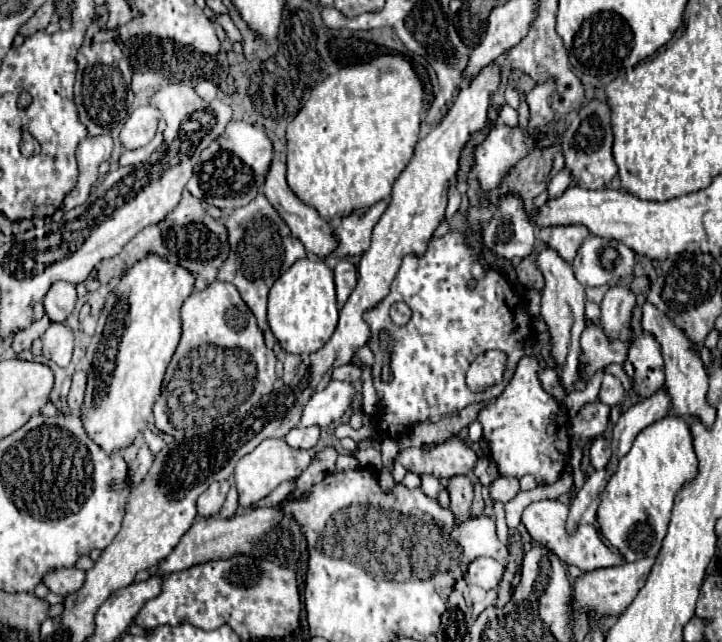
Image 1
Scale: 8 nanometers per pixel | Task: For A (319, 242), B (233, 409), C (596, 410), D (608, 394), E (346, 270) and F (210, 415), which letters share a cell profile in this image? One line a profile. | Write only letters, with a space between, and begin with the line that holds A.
A
B F
C
D
E

